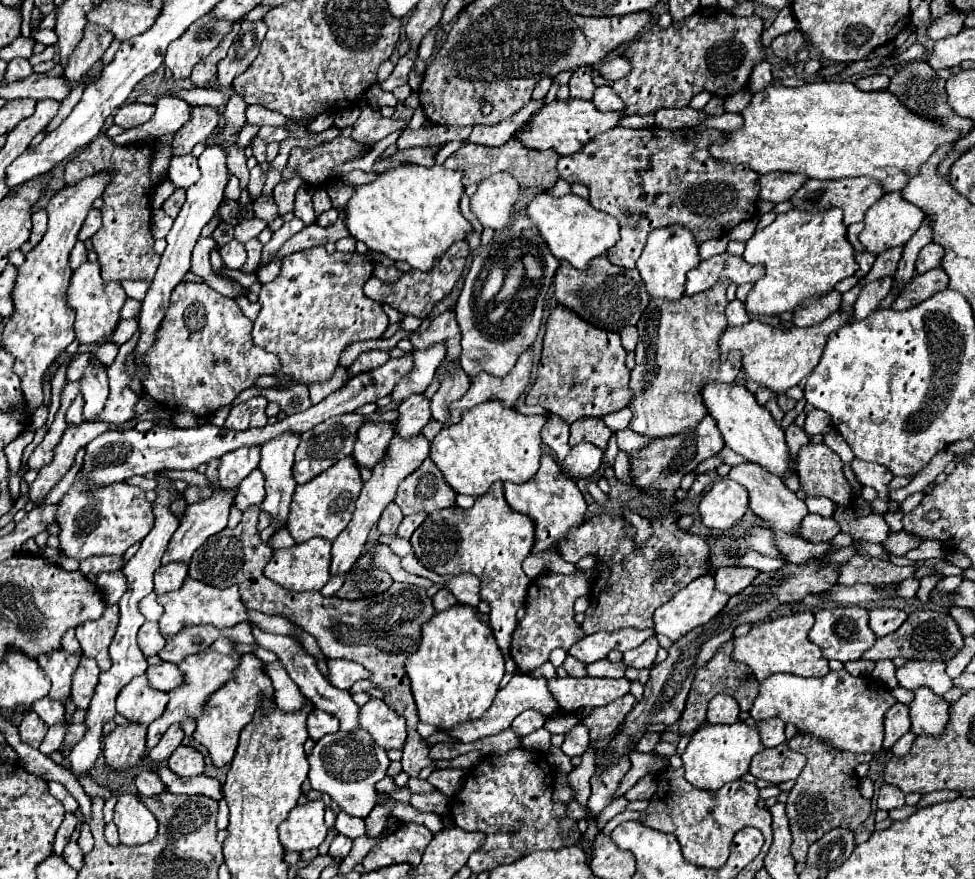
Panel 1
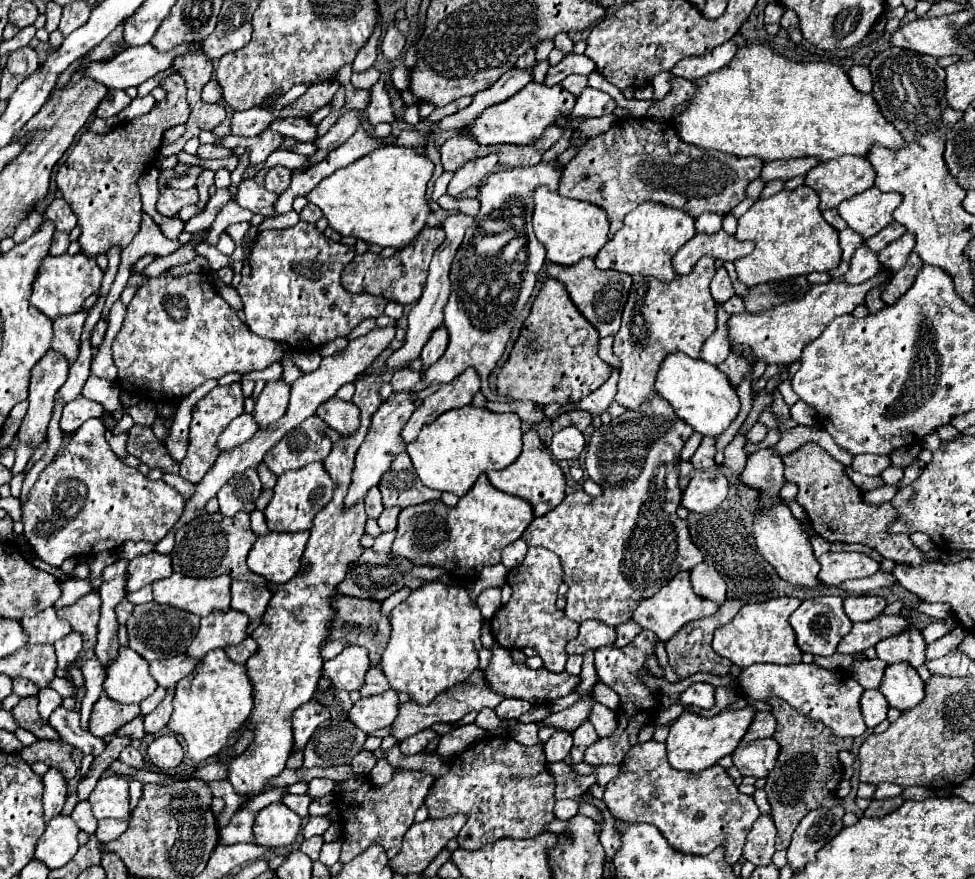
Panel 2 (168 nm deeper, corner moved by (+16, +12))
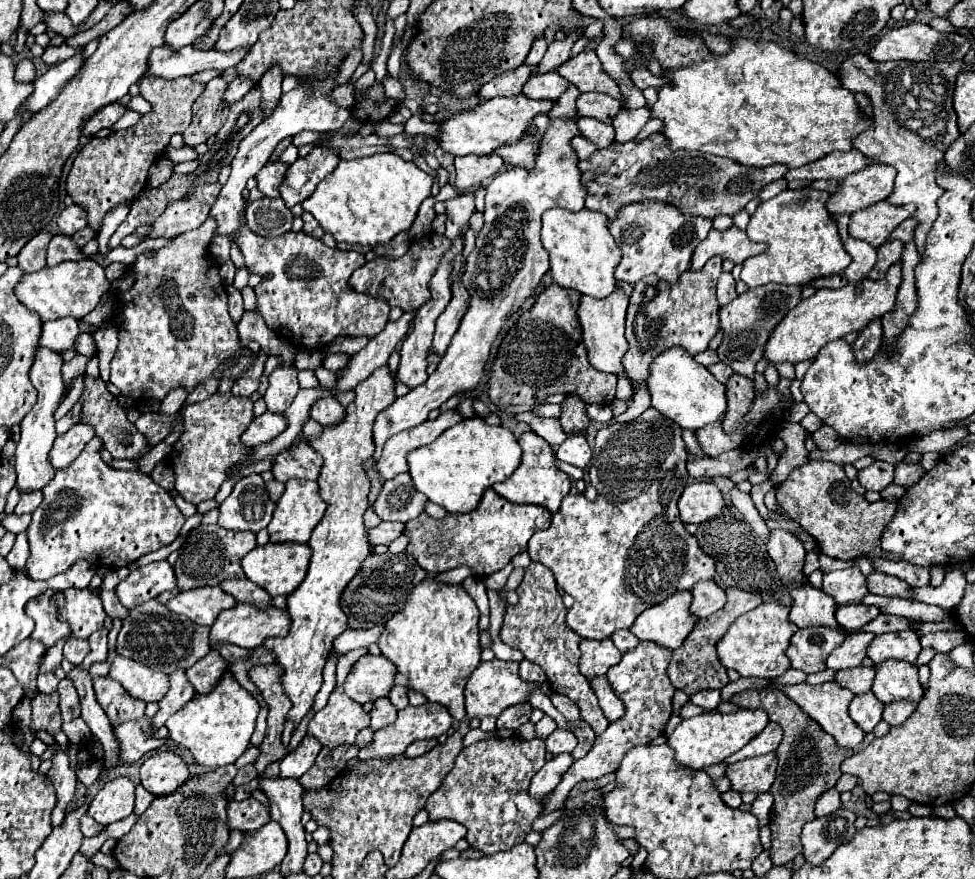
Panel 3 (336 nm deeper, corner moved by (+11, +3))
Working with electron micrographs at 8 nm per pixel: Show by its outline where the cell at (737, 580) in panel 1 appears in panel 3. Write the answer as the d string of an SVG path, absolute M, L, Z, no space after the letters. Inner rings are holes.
M701 581L693 589L693 601L691 601L691 613L699 619L713 615L725 605L725 591L717 587L713 581Z

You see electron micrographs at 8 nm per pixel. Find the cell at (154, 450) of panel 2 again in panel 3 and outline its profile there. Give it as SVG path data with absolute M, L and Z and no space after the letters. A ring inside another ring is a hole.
M85 375L83 379L83 393L81 393L81 423L89 423L95 429L95 437L99 437L105 445L105 449L115 457L115 459L137 459L139 455L145 455L149 451L145 437L135 429L133 423L129 423L125 409L119 405L117 397L113 397L105 383L99 377Z

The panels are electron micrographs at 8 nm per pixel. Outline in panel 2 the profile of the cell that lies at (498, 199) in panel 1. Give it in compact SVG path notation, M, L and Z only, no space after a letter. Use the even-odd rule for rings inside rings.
M488 154L484 158L466 162L462 168L456 170L450 186L448 186L448 194L450 196L458 196L462 192L466 192L472 186L480 186L484 184L484 180L488 178L488 174L492 174L496 170L498 164L498 156L496 154Z

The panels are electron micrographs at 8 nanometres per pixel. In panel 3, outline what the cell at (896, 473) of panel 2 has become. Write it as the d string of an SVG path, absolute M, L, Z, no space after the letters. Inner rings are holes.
M901 461L895 465L895 483L901 487L909 487L913 483L917 483L923 477L925 469L919 463L909 463L909 461Z

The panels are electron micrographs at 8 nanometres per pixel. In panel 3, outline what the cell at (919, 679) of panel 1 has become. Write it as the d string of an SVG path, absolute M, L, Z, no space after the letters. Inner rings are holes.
M897 631L897 633L883 633L873 639L869 645L867 657L877 665L885 659L901 659L907 663L915 663L921 651L919 635L915 631Z

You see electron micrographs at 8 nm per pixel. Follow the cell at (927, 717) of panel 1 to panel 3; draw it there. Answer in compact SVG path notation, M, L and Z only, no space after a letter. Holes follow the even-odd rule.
M887 659L885 663L875 665L875 679L871 691L881 703L901 699L919 701L923 697L917 667L899 659Z

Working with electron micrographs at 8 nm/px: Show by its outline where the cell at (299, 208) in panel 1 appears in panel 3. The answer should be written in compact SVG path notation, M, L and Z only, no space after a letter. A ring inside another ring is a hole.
M269 161L257 175L257 189L265 195L265 197L279 197L279 185L285 177L285 171L287 171L289 165L281 163L281 161Z

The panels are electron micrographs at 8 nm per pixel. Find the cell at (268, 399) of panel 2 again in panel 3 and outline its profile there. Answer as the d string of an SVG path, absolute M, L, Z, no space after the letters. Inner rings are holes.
M279 365L275 371L269 375L269 387L263 395L267 409L273 413L283 413L297 391L293 391L293 383L297 381L297 369L293 365Z

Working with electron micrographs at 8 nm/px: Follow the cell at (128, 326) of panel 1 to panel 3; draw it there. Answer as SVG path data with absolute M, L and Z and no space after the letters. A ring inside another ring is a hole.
M81 333L81 335L77 337L75 351L77 351L77 353L81 353L81 355L91 357L91 355L97 351L97 345L95 345L95 341L93 341L93 337L91 337L89 333Z

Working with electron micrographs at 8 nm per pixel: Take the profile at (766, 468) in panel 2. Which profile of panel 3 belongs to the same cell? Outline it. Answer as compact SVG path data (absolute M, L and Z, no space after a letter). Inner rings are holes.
M783 529L771 531L767 541L767 551L777 565L777 573L783 583L805 583L803 577L803 559L805 549L803 543Z

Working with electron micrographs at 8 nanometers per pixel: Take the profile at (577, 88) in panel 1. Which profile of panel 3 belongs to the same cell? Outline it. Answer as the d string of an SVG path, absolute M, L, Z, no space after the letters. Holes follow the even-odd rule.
M581 93L577 99L577 111L585 117L601 119L603 123L613 123L613 117L619 113L621 103L605 93Z

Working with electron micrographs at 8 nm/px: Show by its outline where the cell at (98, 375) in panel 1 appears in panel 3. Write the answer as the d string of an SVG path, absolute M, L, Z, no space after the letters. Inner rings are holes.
M73 317L45 321L41 325L39 345L47 347L55 353L61 353L61 351L73 349L77 335L79 335L79 327L77 327L77 319L73 319Z

